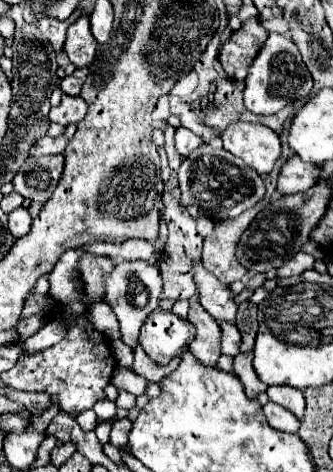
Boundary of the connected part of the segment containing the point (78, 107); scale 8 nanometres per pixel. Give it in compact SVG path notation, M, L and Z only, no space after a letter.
M62 94L60 106L56 106L56 108L50 110L50 120L52 122L58 122L62 126L76 124L76 122L80 122L86 116L86 108L88 106L86 106L86 102L80 96L72 98L72 96Z

